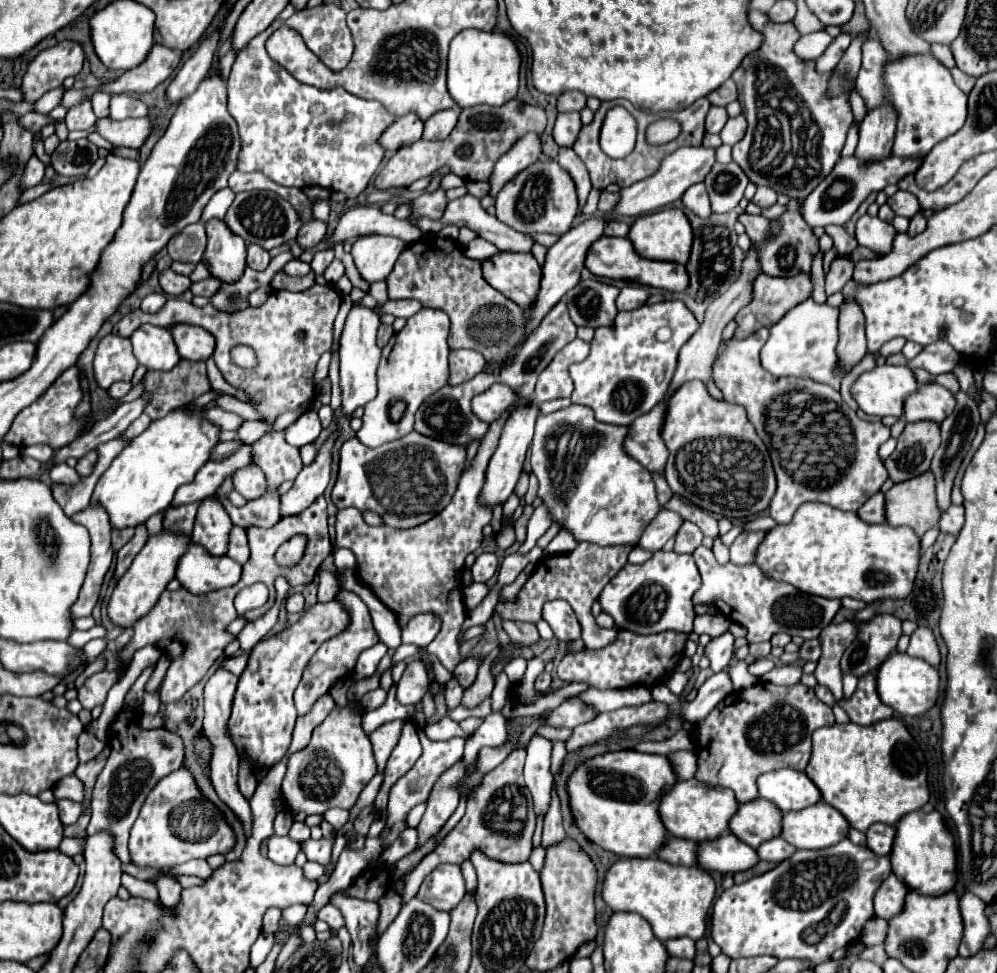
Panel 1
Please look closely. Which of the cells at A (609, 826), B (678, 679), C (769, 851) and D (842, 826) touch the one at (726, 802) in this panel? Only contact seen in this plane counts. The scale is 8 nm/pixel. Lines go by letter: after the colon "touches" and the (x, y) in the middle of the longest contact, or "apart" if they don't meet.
A: touches (660, 806)
B: apart
C: apart
D: apart

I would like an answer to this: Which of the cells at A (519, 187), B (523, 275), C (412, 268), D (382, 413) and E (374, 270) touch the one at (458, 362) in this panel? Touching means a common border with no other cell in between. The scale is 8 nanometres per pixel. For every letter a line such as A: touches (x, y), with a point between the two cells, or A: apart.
A: apart
B: apart
C: touches (472, 350)
D: touches (448, 367)
E: apart

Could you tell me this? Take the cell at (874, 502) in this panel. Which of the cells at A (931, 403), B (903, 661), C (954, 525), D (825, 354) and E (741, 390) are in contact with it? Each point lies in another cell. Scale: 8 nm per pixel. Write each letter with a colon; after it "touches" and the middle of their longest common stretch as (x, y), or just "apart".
A: apart
B: apart
C: apart
D: apart
E: touches (866, 500)

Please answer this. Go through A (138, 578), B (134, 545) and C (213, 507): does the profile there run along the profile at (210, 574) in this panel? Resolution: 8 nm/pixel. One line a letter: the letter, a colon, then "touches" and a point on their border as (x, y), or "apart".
A: touches (180, 556)
B: apart
C: touches (206, 549)

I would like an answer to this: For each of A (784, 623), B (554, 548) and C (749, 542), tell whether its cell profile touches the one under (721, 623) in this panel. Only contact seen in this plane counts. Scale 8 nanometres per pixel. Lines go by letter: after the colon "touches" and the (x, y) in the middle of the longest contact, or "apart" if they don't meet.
A: touches (724, 616)
B: apart
C: apart

